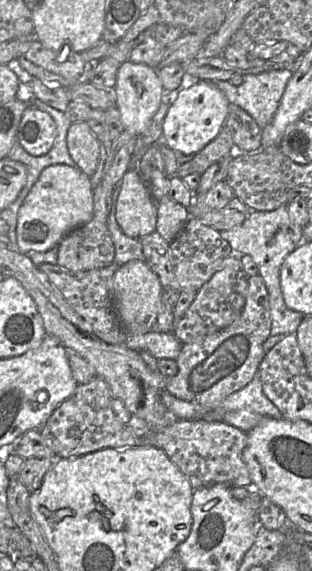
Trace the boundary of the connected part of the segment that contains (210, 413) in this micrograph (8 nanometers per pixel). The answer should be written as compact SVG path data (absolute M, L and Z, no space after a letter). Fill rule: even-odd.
M258 370L249 384L232 393L219 403L198 404L195 402L189 402L174 397L166 390L162 392L161 400L178 419L221 421L235 426L245 433L251 431L264 418L273 418L276 420L281 420L283 418L283 415L279 409L264 394Z

